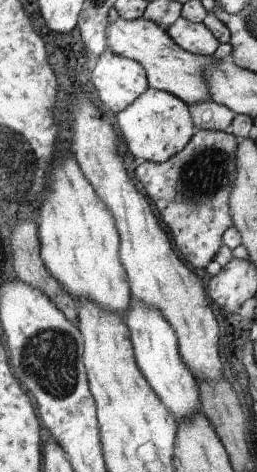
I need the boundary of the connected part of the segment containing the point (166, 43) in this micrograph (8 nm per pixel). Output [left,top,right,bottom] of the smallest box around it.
[107,17,215,105]

